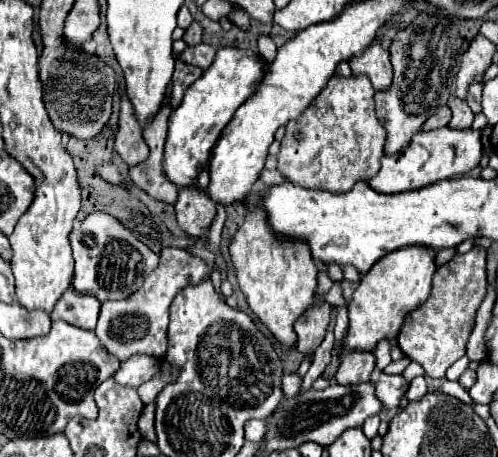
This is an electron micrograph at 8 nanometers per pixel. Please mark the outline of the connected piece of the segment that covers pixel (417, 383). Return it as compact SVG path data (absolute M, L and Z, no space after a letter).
M415 377L413 381L411 381L411 387L409 387L409 391L407 391L407 401L417 401L417 399L421 399L423 395L427 393L427 383L425 383L425 377Z

